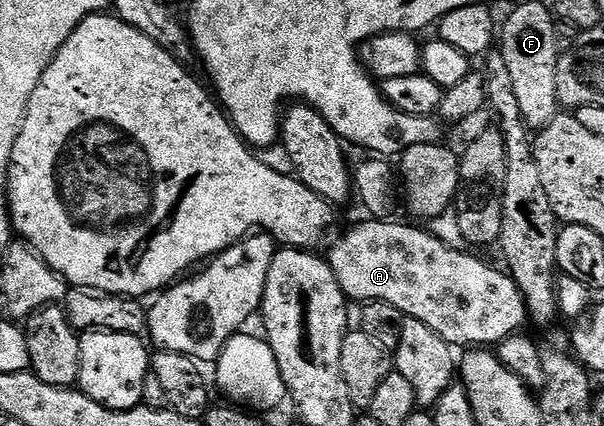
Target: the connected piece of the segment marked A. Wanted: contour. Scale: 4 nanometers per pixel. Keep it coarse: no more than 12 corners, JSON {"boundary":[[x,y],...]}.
{"boundary":[[365,220],[327,253],[346,299],[454,348],[527,322],[508,273],[428,229]]}

